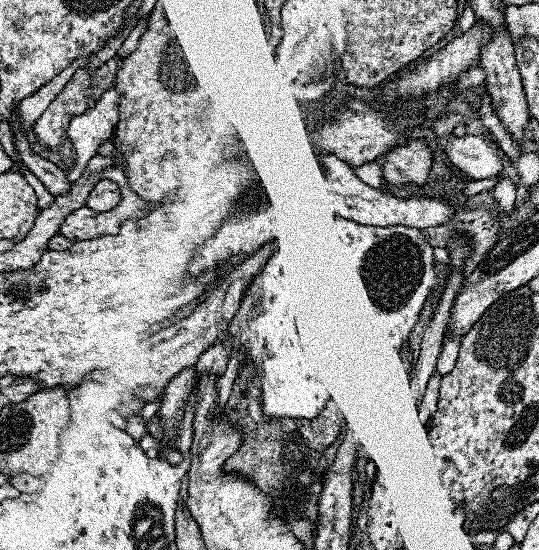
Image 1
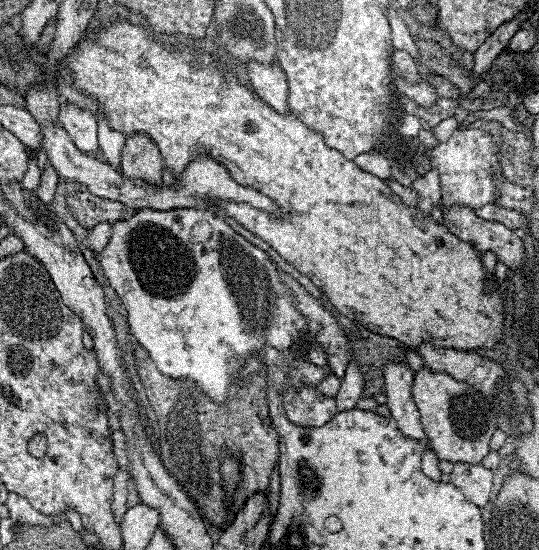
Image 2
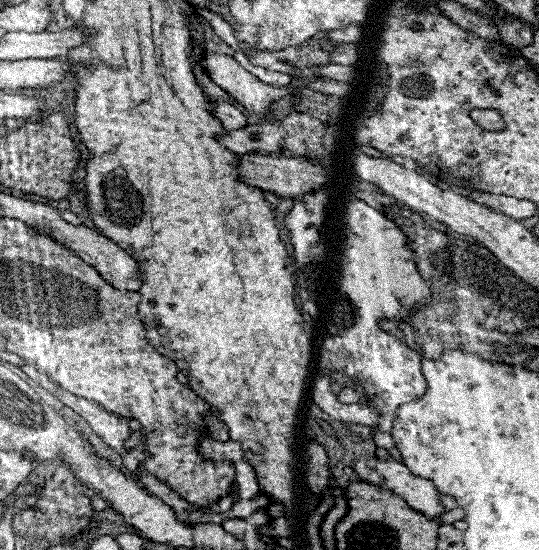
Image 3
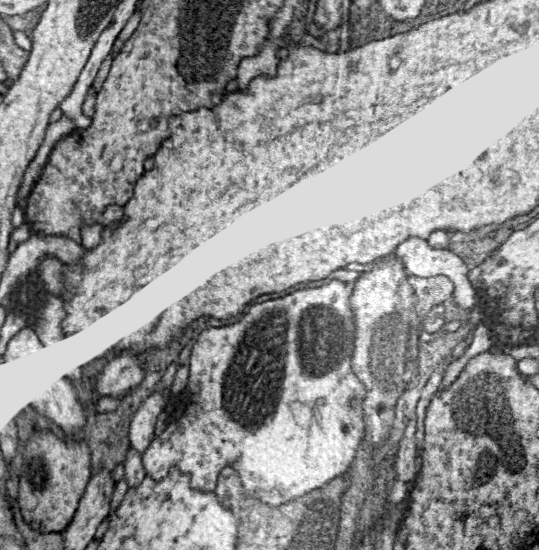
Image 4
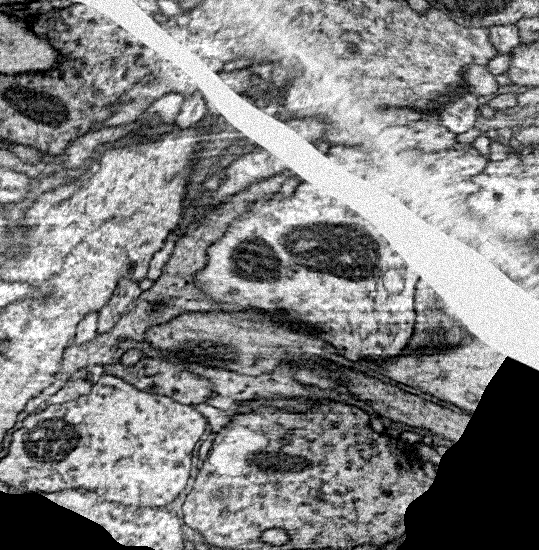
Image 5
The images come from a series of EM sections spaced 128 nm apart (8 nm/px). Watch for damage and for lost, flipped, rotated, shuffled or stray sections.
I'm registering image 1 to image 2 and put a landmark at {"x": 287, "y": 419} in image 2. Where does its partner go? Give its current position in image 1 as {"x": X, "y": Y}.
{"x": 181, "y": 460}

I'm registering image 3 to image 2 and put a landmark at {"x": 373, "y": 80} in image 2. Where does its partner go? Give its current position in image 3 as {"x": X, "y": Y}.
{"x": 98, "y": 373}

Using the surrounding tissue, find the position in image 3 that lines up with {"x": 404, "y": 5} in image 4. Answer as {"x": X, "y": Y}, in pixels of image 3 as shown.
{"x": 40, "y": 106}

